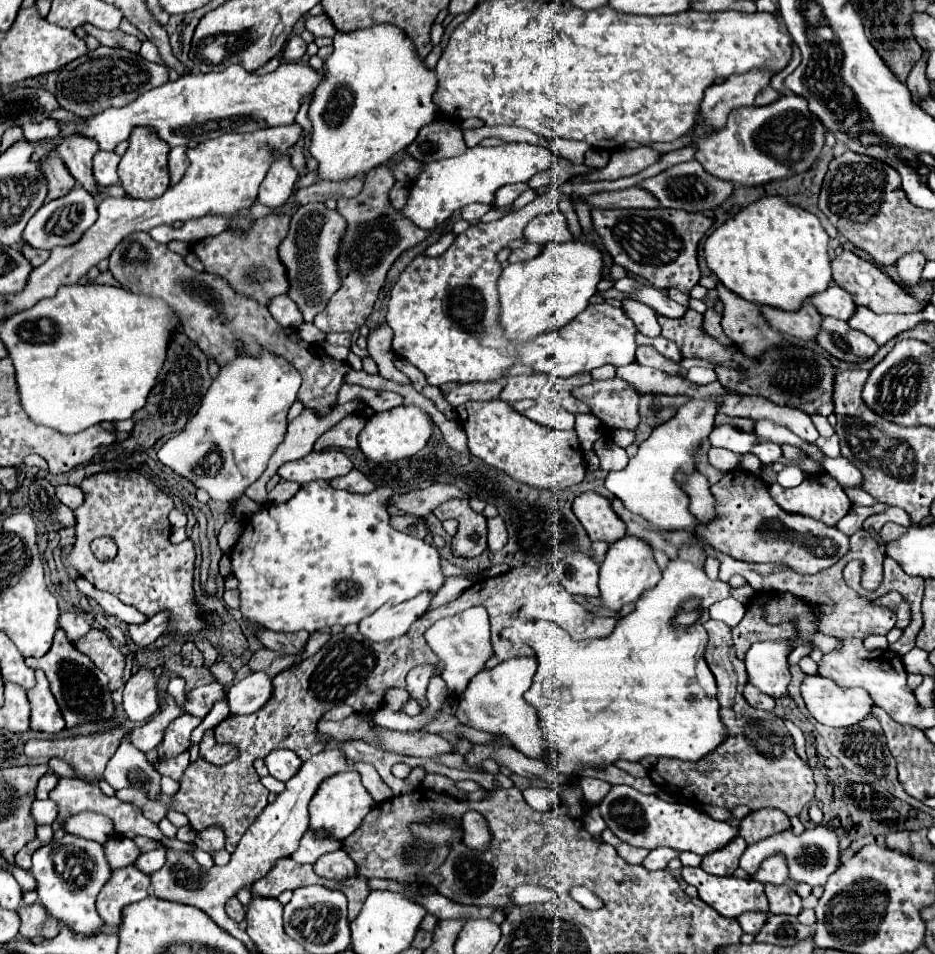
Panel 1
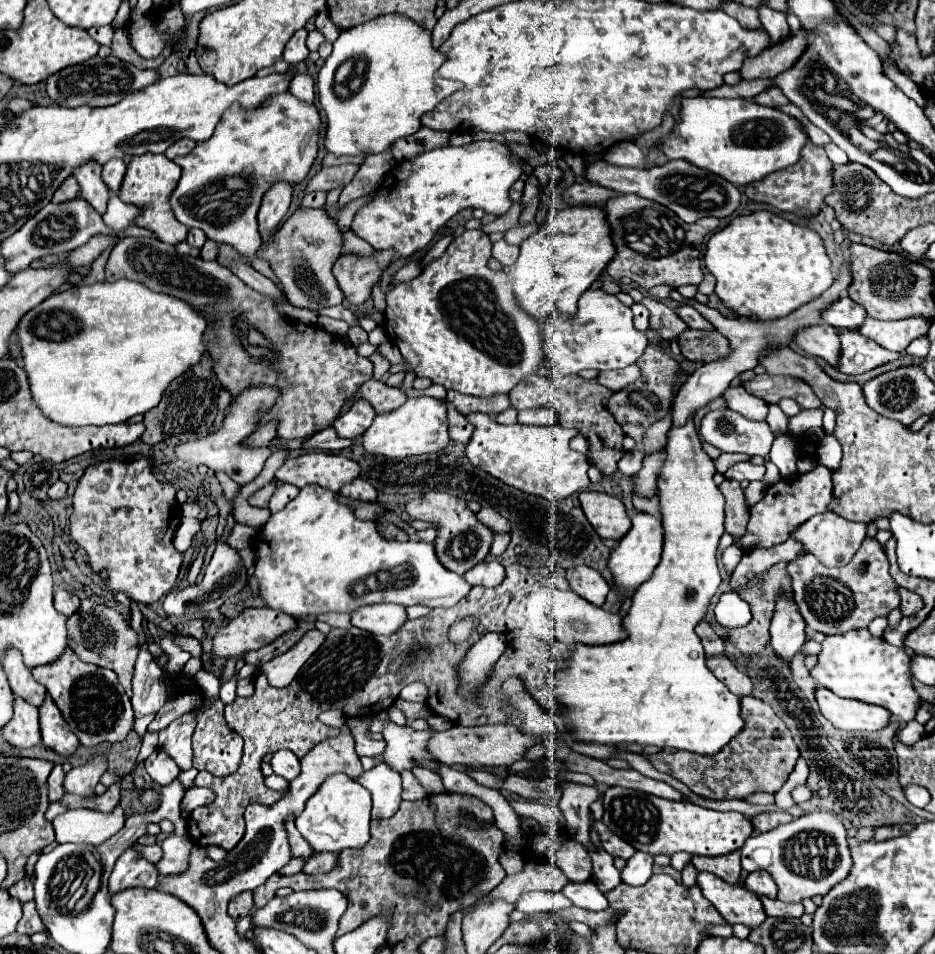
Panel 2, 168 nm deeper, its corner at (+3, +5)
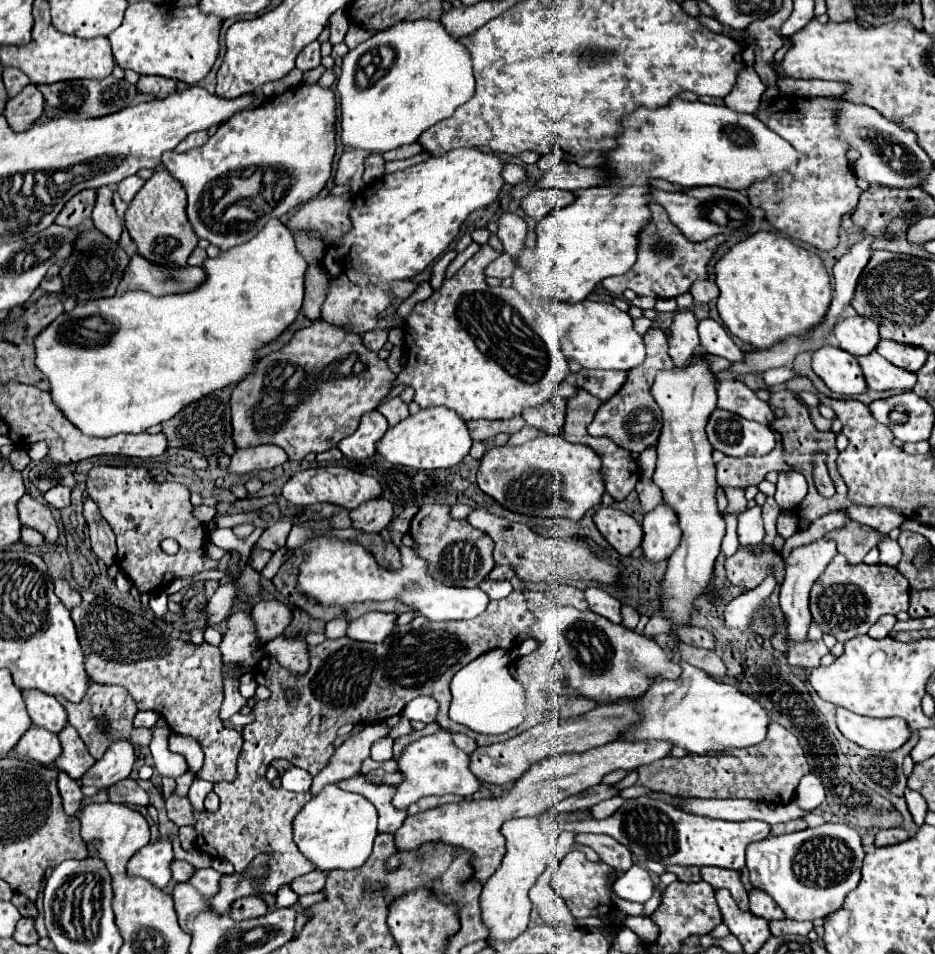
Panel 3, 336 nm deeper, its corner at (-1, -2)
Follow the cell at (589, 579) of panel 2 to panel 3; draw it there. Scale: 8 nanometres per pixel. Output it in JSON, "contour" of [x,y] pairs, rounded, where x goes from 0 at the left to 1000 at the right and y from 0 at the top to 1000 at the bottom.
{"contour":[[[628,615],[626,617],[626,628],[630,632],[630,638],[636,640],[639,645],[645,645],[645,647],[649,647],[656,653],[664,653],[664,645],[662,645],[664,632],[658,626],[653,626],[647,617]]]}

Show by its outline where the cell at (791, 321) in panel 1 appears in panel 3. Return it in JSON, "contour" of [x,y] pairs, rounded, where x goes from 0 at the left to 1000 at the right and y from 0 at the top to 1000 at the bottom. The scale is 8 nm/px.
{"contour":[[[880,362],[878,366],[870,368],[870,389],[893,412],[914,414],[927,410],[917,376],[897,364]]]}

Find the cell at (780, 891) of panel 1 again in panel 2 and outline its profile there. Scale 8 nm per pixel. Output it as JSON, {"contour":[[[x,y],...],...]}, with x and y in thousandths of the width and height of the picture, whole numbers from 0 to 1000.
{"contour":[[[814,941],[814,945],[820,960],[829,960],[829,962],[857,962],[859,960],[859,948],[840,948],[831,941],[829,943]]]}

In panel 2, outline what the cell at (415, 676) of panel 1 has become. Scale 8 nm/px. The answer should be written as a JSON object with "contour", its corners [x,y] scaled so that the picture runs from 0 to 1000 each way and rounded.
{"contour":[[[442,715],[429,723],[427,732],[435,734],[435,736],[455,736],[457,734],[457,721],[450,715]]]}

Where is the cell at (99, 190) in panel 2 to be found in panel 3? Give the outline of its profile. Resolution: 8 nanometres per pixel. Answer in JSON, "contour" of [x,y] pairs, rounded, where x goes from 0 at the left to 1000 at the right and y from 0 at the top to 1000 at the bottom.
{"contour":[[[106,196],[102,200],[104,200],[104,213],[97,225],[99,236],[106,242],[110,242],[110,246],[125,253],[129,246],[129,232],[121,219],[121,200],[117,196]]]}

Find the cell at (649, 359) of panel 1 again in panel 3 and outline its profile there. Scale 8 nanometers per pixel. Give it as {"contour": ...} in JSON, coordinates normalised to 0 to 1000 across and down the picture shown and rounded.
{"contour":[[[694,345],[688,351],[688,355],[690,355],[690,364],[692,364],[690,381],[671,391],[671,401],[664,406],[662,412],[658,412],[651,420],[647,420],[643,425],[634,443],[630,445],[630,456],[634,456],[634,458],[649,456],[662,469],[666,469],[675,475],[686,475],[690,469],[703,464],[709,439],[707,439],[707,429],[703,427],[703,422],[696,414],[696,404],[698,404],[698,397],[701,397],[703,389],[711,389],[711,387],[722,385],[720,376],[713,370],[716,355],[713,355],[713,349],[709,345]]]}

